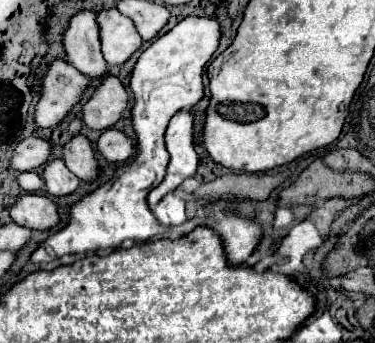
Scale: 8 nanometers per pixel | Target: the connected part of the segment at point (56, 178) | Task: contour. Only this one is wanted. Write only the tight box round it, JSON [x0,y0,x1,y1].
[43,159,79,197]

